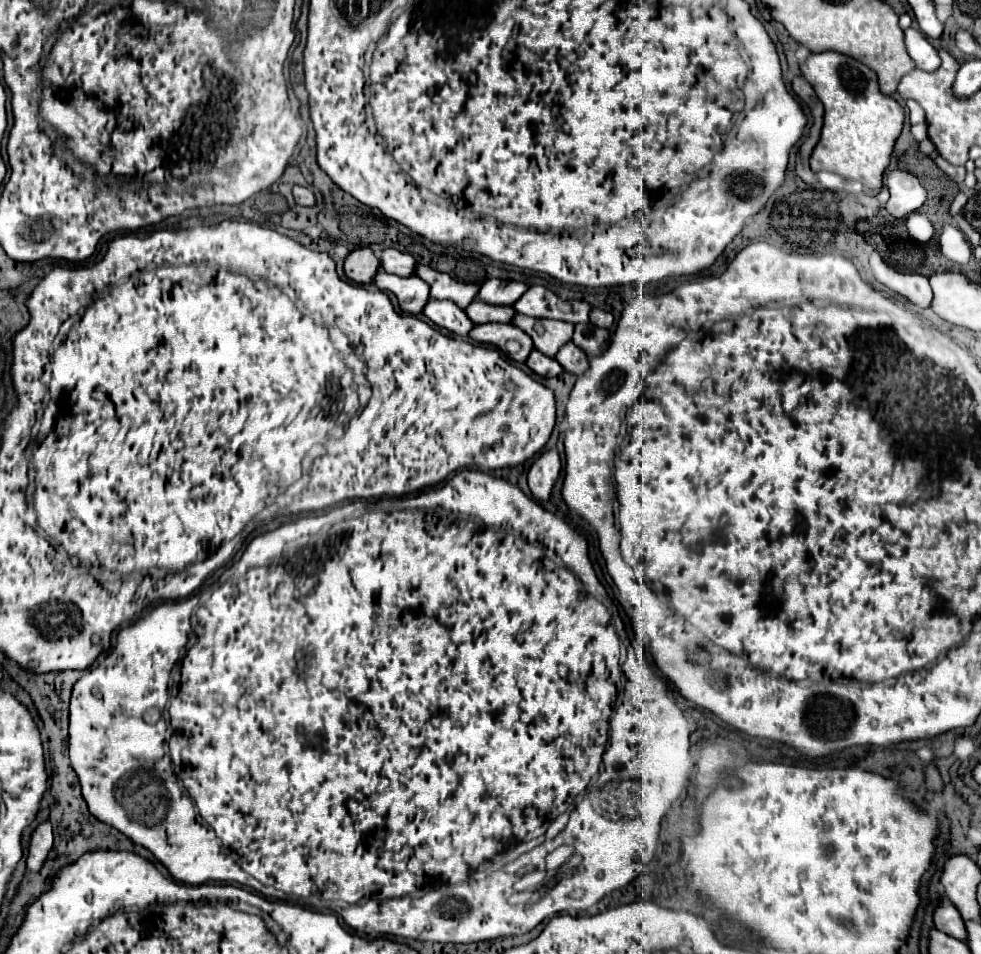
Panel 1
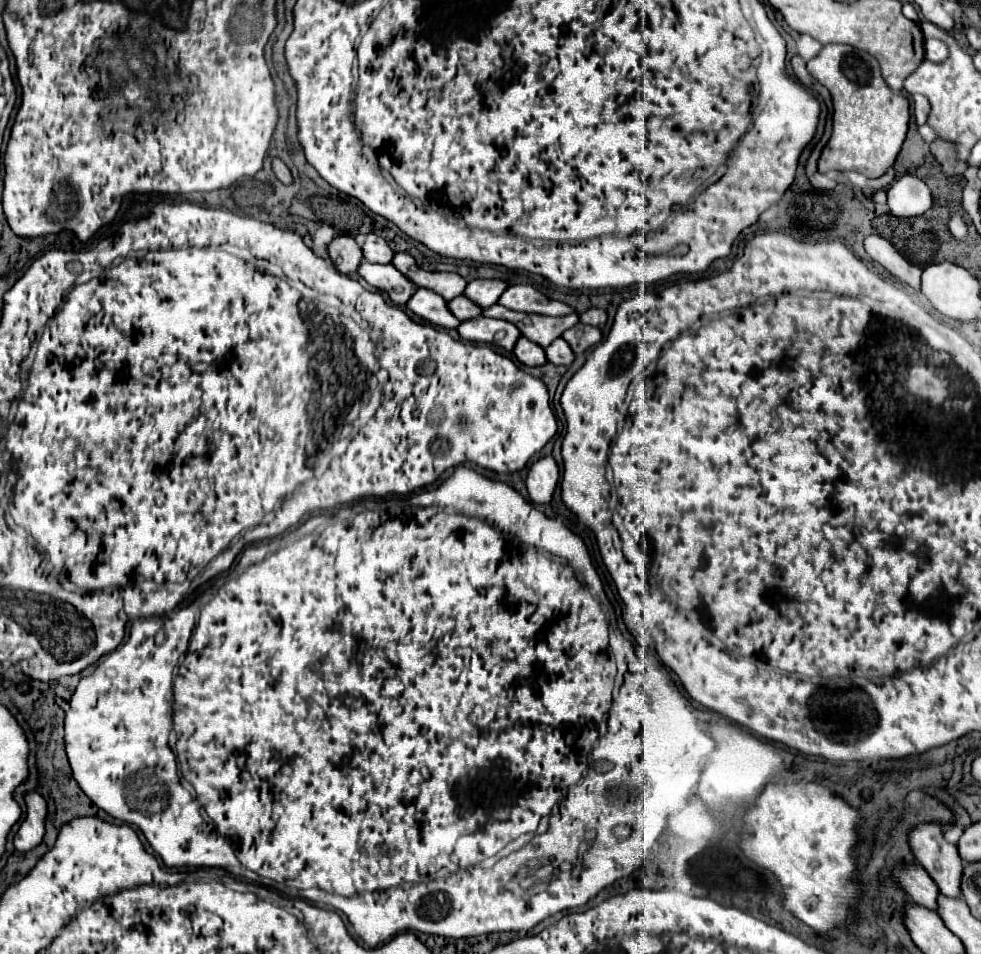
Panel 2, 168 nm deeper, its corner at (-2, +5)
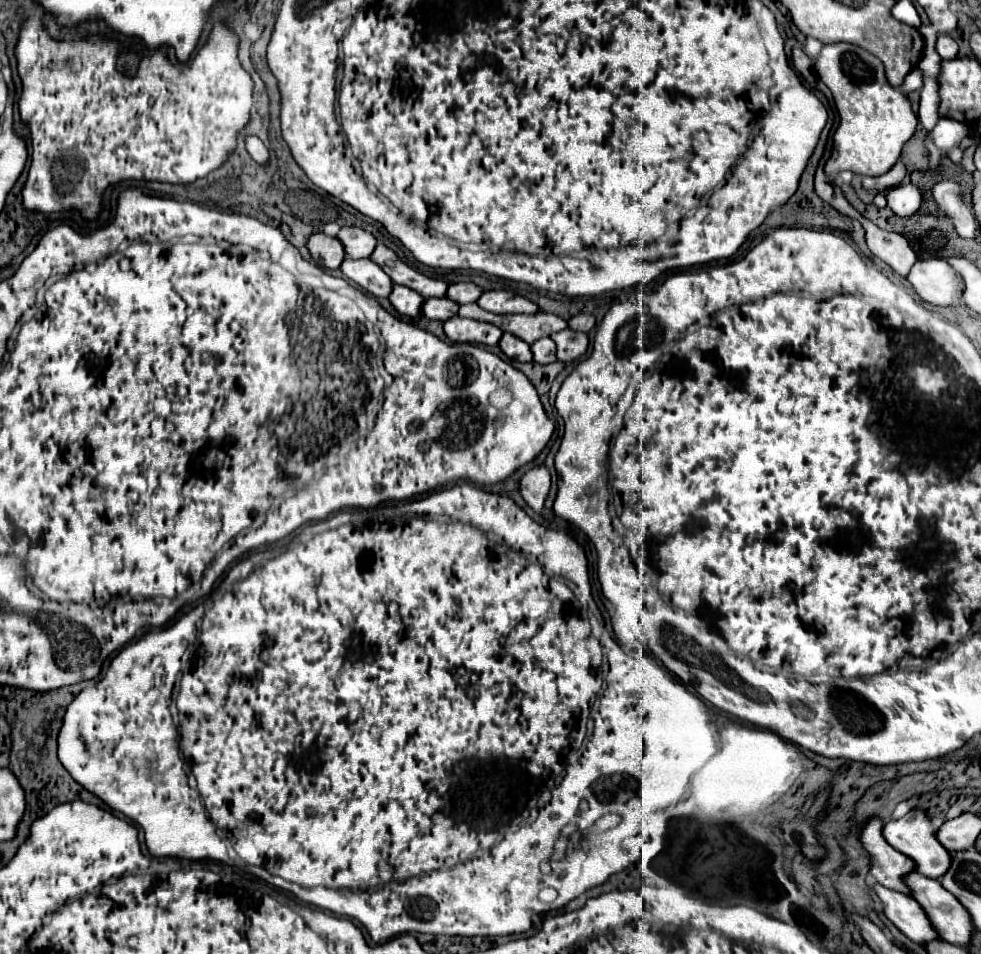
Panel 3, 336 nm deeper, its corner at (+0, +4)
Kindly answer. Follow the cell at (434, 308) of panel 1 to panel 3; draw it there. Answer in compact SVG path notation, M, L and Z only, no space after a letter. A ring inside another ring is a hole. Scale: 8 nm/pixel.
M394 286L392 294L390 294L390 302L402 316L410 316L410 318L422 316L424 298L418 292L408 290L406 286Z

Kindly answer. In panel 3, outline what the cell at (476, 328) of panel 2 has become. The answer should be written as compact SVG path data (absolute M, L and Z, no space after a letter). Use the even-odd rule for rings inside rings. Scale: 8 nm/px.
M454 316L444 322L444 332L452 342L470 342L482 346L496 346L502 338L502 330L498 326Z

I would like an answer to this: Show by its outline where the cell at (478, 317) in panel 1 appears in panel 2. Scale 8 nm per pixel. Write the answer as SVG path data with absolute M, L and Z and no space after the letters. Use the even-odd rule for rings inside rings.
M464 295L448 301L448 309L450 309L450 313L452 313L454 317L458 317L460 321L468 321L468 319L480 317L480 313L482 313L482 309L480 309L478 305L474 305L474 303L472 303L468 297L464 297Z

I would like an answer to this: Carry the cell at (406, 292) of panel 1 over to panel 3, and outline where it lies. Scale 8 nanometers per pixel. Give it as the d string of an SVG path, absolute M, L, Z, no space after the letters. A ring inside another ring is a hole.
M346 258L340 270L344 272L346 278L350 278L352 282L362 286L376 298L388 298L394 288L394 282L390 280L390 276L382 268L378 268L378 264L374 264L372 260Z

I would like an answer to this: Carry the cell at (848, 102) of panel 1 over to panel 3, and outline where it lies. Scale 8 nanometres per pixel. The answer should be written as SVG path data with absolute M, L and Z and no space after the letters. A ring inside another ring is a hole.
M826 44L814 68L820 80L830 88L840 116L840 124L832 136L832 154L824 172L836 174L850 170L860 176L886 174L896 164L904 142L910 140L918 124L910 100L888 84L882 62L854 44Z

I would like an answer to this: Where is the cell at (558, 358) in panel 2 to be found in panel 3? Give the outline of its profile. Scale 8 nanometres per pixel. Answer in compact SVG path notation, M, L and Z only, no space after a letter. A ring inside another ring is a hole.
M542 338L538 342L532 344L532 354L534 354L534 362L538 364L550 364L556 362L556 344L552 342L552 338Z

